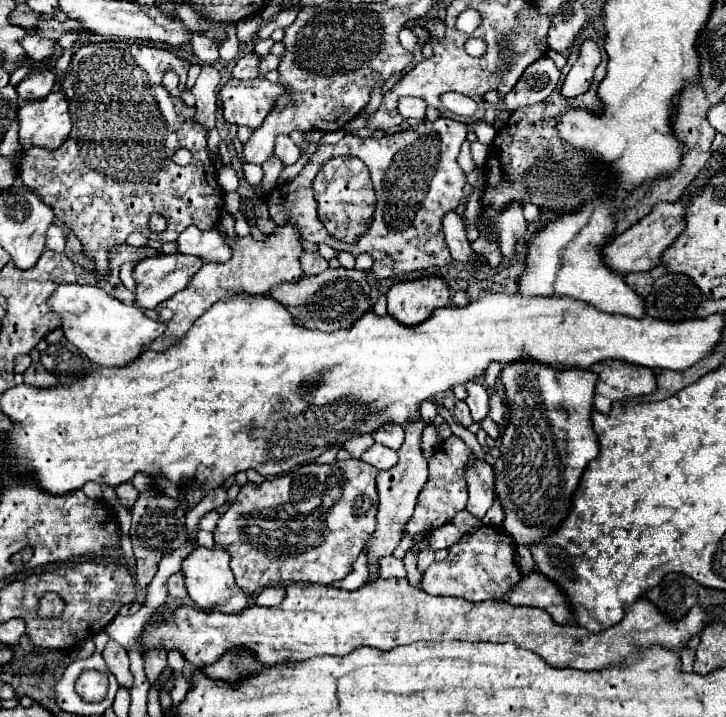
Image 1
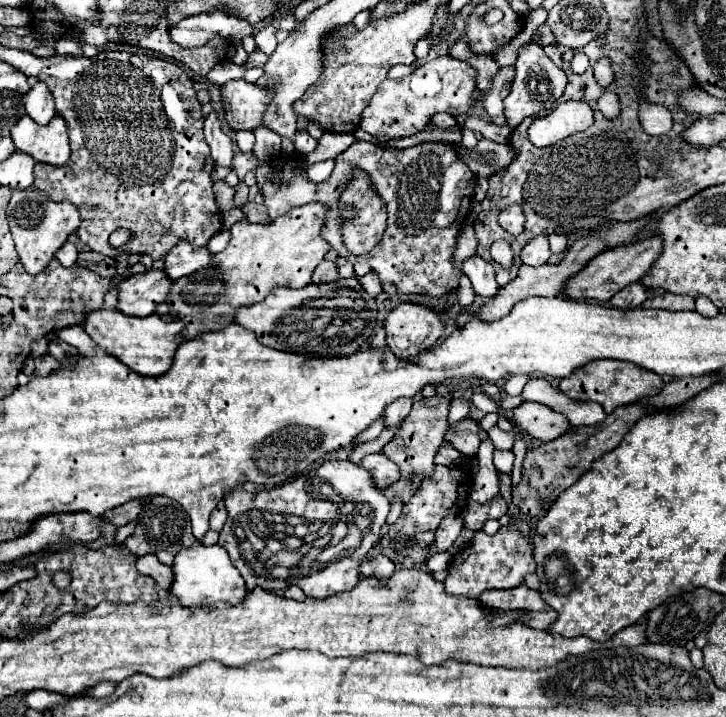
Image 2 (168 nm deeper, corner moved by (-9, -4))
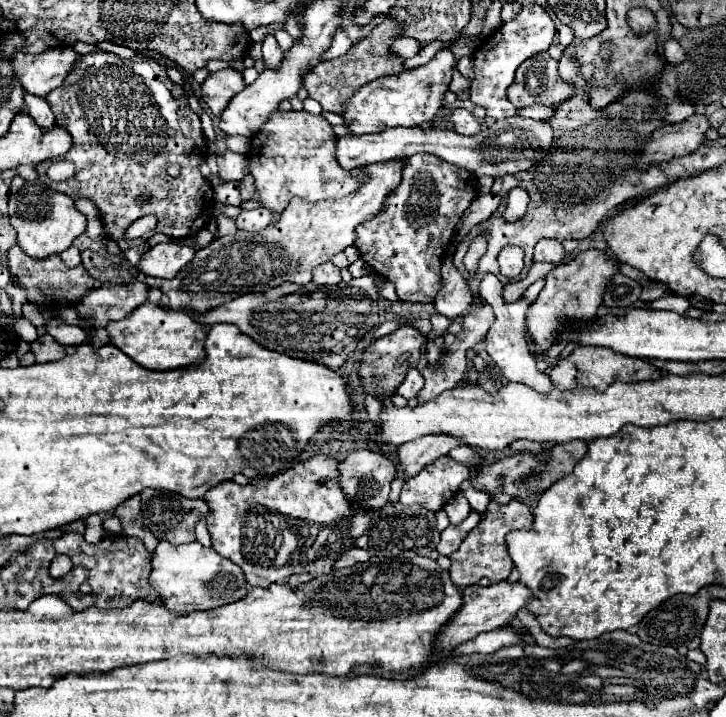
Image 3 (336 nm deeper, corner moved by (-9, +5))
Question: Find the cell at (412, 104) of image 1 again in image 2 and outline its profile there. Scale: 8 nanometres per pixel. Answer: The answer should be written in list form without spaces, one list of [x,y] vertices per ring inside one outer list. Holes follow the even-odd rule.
[[[435,113],[435,115],[431,117],[431,125],[439,127],[439,129],[449,129],[449,127],[457,125],[457,119],[451,117],[451,115],[447,115],[447,113]]]

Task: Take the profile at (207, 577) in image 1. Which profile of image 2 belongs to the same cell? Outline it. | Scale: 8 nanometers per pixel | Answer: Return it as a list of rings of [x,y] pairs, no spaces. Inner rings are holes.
[[[193,545],[189,549],[179,551],[179,555],[175,555],[173,571],[175,571],[175,587],[171,587],[171,593],[179,597],[179,601],[187,607],[193,607],[193,605],[207,607],[221,601],[229,605],[237,605],[247,595],[243,577],[233,567],[227,551],[221,545],[213,545],[213,547]]]

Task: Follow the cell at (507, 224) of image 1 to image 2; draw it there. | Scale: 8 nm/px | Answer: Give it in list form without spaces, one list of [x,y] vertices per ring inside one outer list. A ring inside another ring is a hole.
[[[535,235],[521,251],[521,263],[523,265],[543,265],[551,259],[551,249],[549,249],[549,241],[545,235]]]

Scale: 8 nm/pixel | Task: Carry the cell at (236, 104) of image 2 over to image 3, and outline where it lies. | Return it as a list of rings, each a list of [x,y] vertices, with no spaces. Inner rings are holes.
[[[223,68],[223,70],[211,72],[207,80],[201,84],[201,98],[209,106],[209,110],[215,116],[219,116],[223,112],[223,106],[227,106],[227,102],[231,100],[231,96],[235,96],[243,88],[245,84],[243,84],[241,72],[233,68]]]

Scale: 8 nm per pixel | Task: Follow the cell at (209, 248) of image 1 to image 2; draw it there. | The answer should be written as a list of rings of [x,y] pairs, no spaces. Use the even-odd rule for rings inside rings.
[[[179,241],[165,261],[165,271],[171,275],[171,279],[179,279],[185,275],[191,275],[195,271],[201,271],[205,267],[213,265],[213,253],[207,247],[193,247],[189,241]]]

